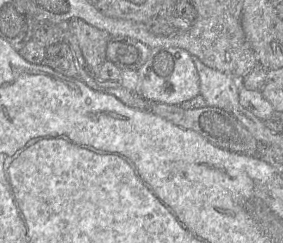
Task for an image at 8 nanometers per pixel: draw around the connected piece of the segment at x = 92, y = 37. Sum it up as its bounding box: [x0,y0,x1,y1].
[68,19,111,71]

